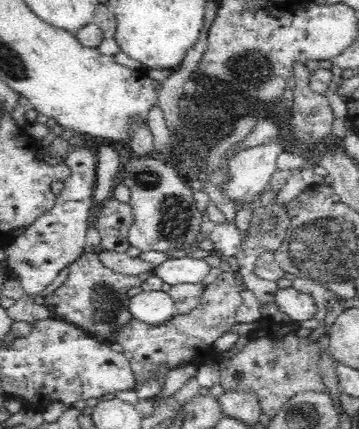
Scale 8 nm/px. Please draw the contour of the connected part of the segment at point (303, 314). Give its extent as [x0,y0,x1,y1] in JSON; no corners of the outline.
[272,287,316,321]

